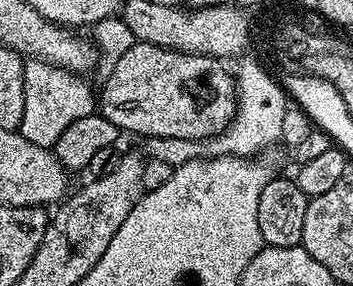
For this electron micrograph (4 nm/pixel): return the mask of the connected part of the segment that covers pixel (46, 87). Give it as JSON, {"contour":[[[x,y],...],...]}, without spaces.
{"contour":[[[25,60],[24,106],[18,132],[26,139],[30,139],[30,143],[43,149],[49,148],[50,139],[60,137],[67,125],[94,112],[94,89],[84,81],[87,80],[81,74],[71,73],[60,65],[51,65],[46,61]]]}

